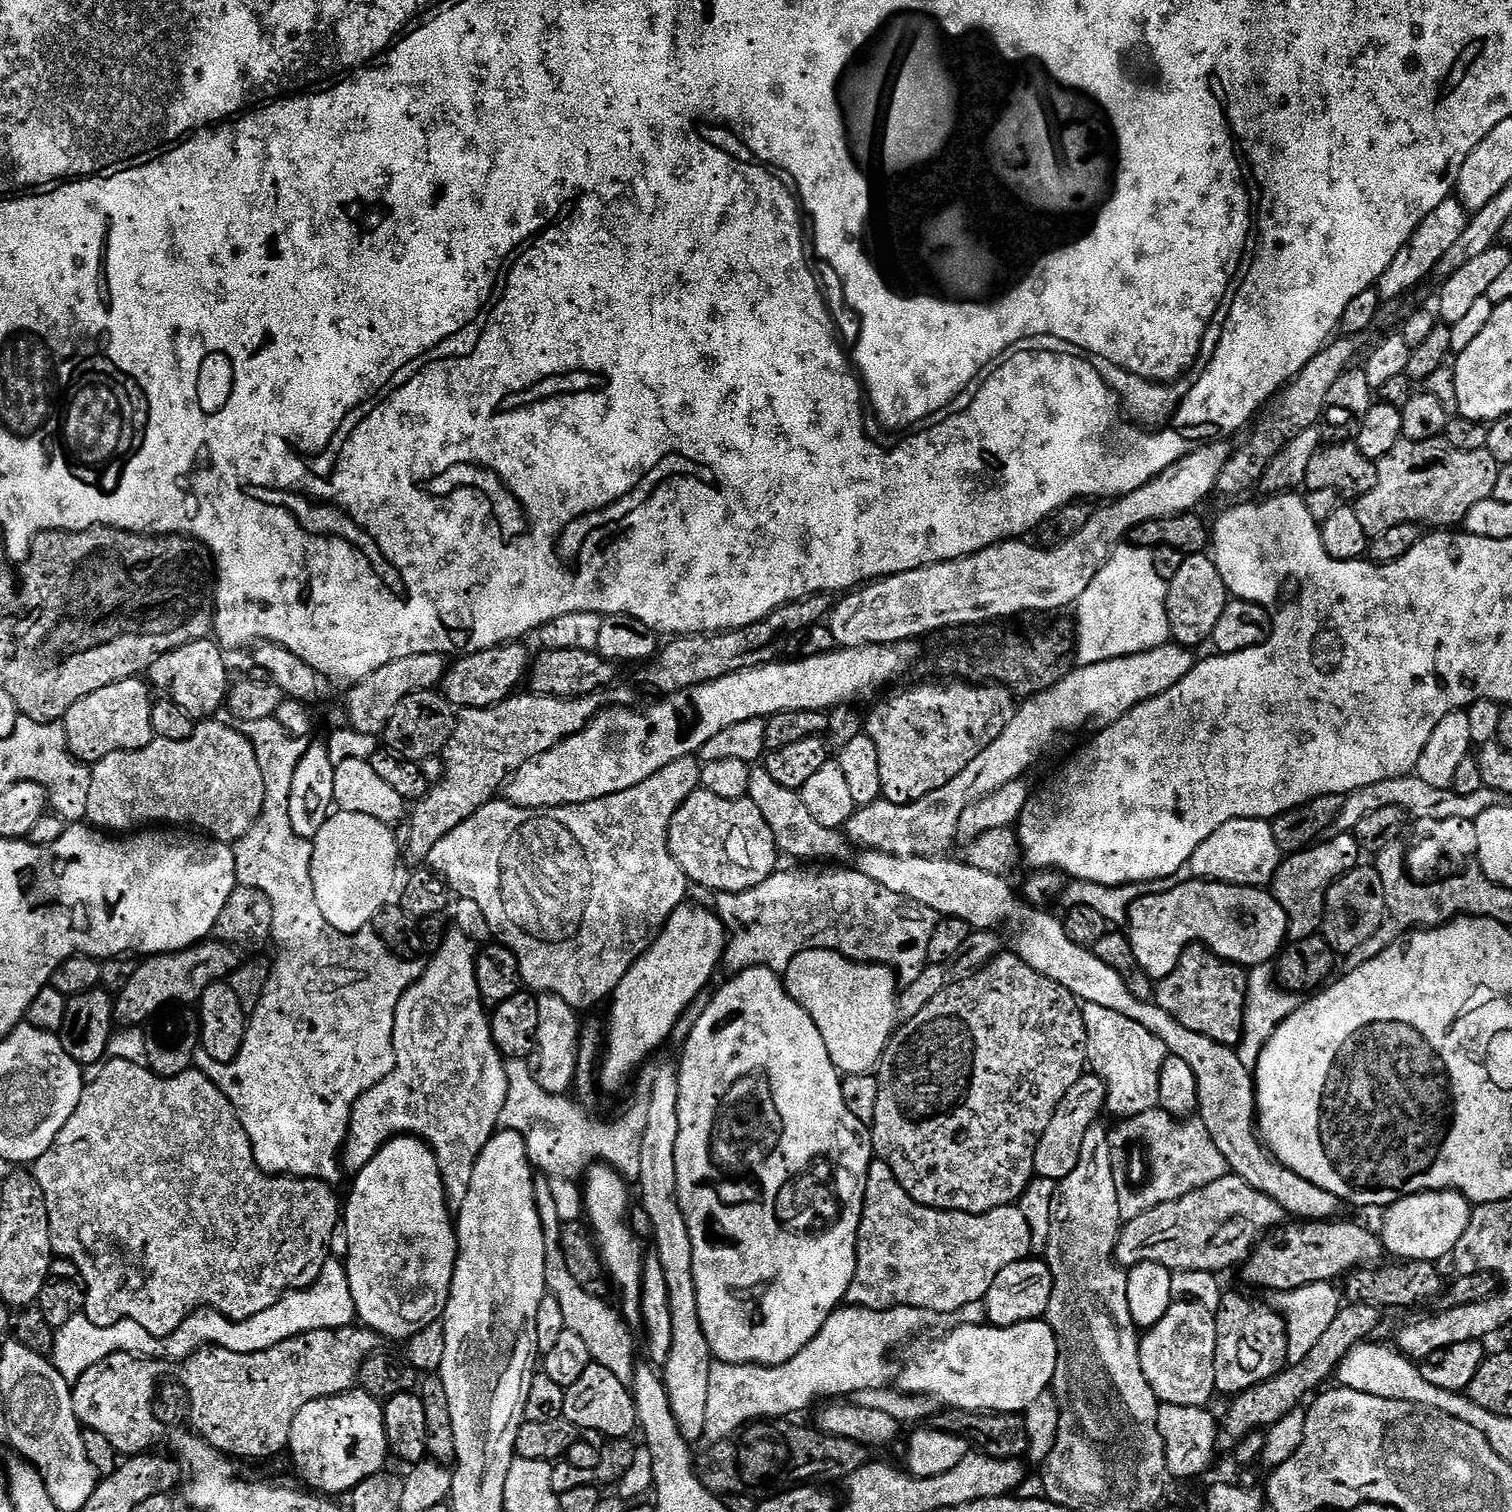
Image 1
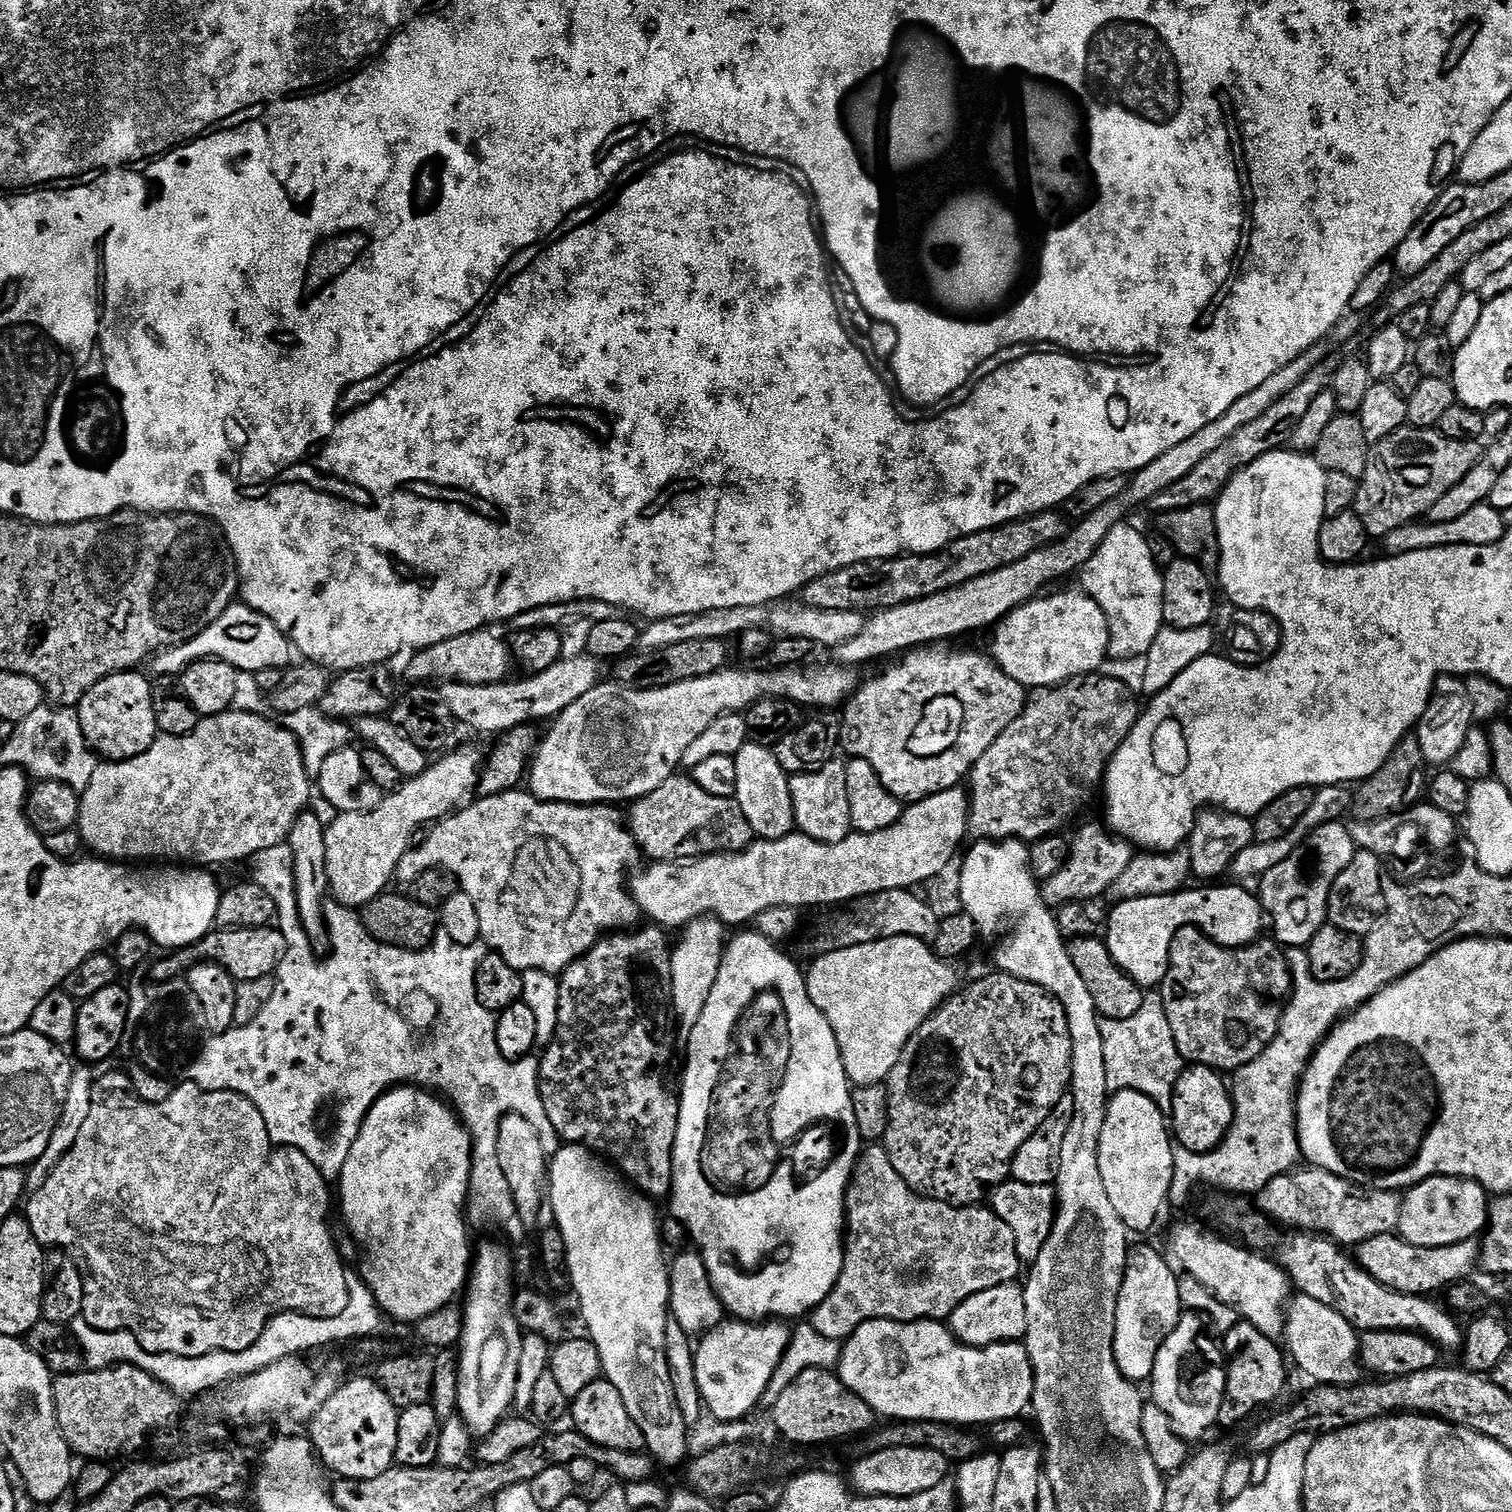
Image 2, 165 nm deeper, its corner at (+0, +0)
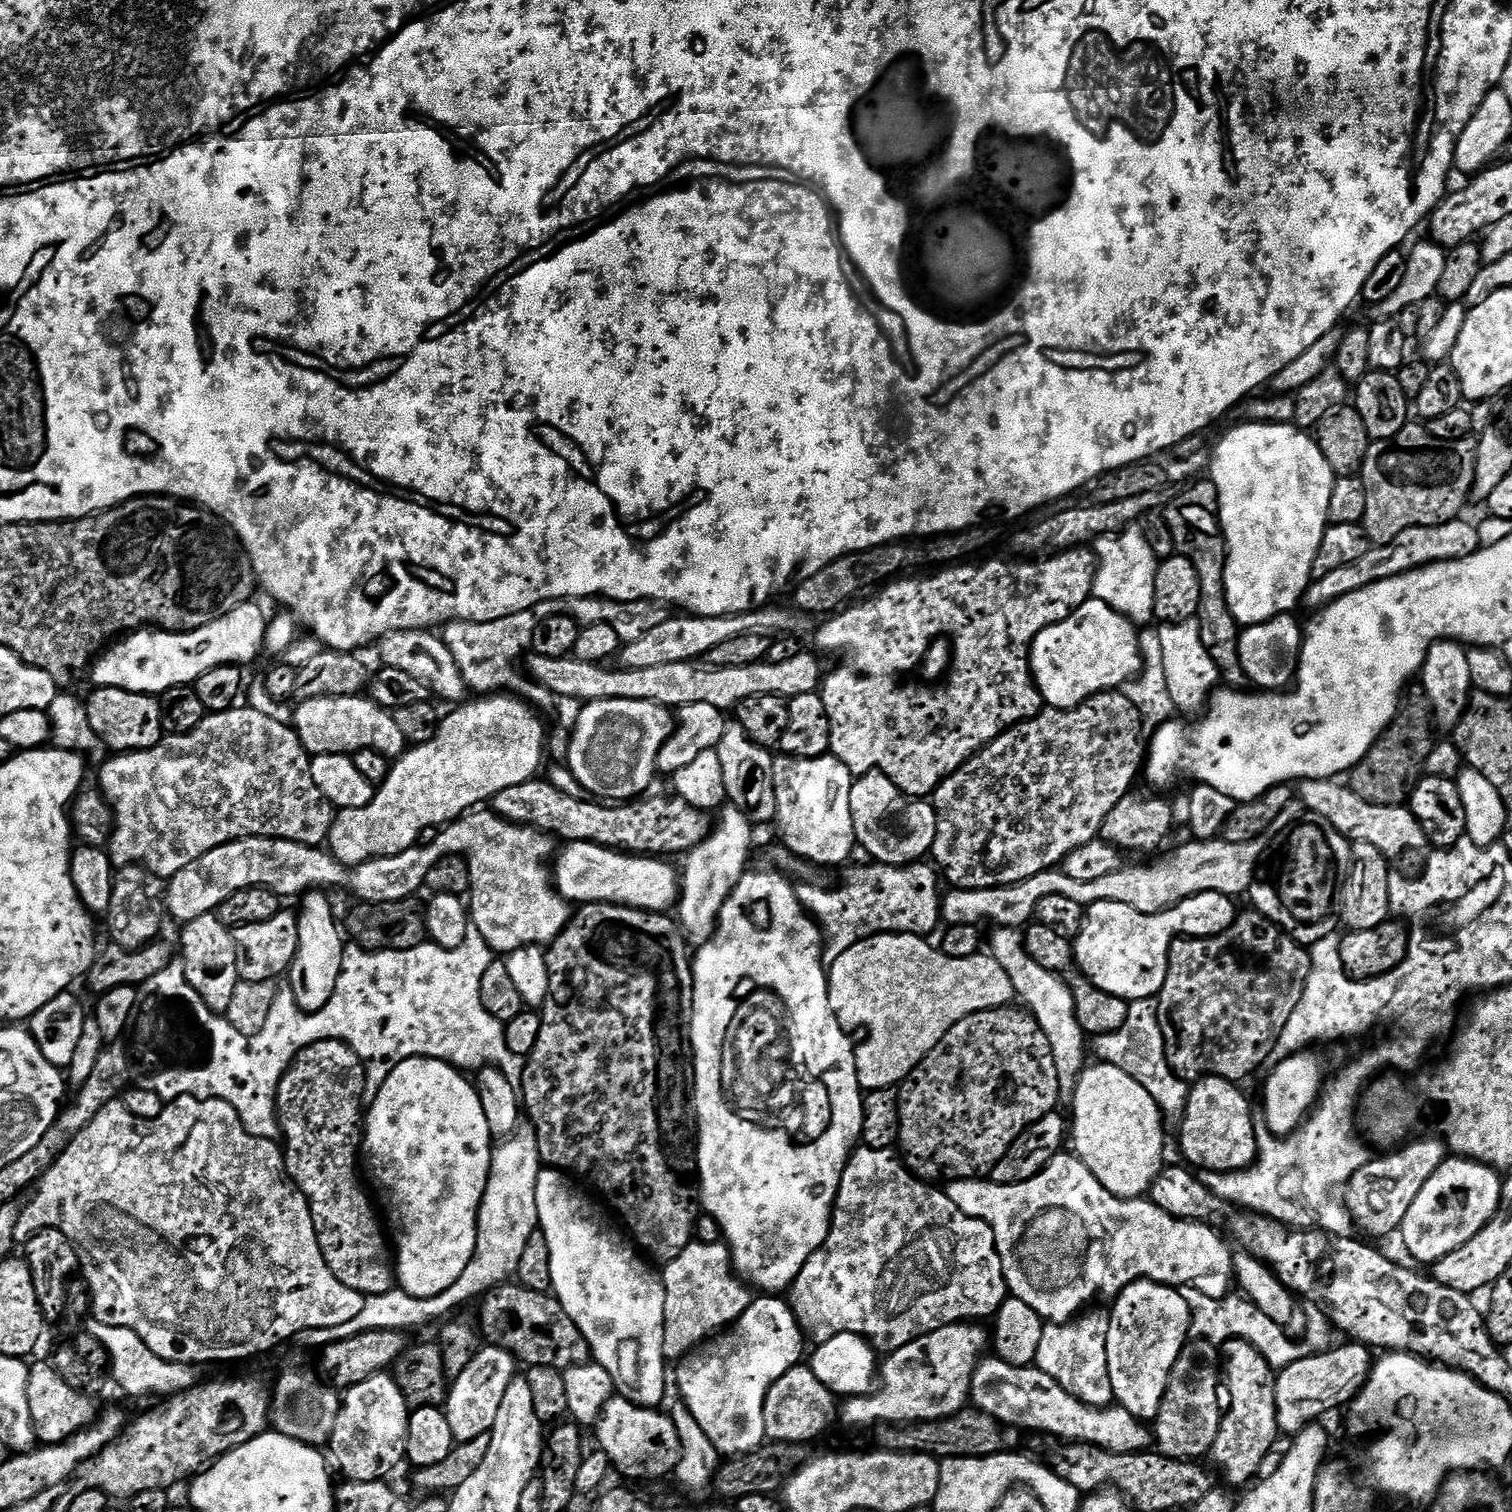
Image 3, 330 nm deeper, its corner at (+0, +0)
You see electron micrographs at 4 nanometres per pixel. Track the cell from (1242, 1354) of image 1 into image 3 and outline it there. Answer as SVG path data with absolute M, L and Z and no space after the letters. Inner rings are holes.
M1249 1340L1228 1341L1222 1348L1222 1360L1226 1365L1226 1411L1210 1456L1220 1463L1230 1483L1248 1486L1261 1475L1260 1467L1275 1446L1276 1436L1281 1435L1274 1402L1276 1372Z

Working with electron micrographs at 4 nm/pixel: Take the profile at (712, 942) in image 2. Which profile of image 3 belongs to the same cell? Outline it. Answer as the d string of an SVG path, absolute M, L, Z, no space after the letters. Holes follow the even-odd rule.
M735 806L721 807L718 815L720 817L717 820L715 817L708 837L683 857L684 872L682 868L678 924L689 941L703 941L715 929L726 898L730 898L734 886L744 877L749 867L748 855L752 852L753 821L748 819L741 808Z

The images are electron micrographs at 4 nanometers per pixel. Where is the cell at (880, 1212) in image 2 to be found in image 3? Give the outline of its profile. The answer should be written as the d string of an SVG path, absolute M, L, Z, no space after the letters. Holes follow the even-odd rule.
M857 1147L848 1158L848 1164L844 1168L844 1173L840 1175L840 1185L836 1195L836 1205L832 1208L832 1221L830 1230L823 1248L818 1249L814 1255L802 1266L798 1278L790 1289L790 1305L793 1314L803 1335L812 1342L823 1342L834 1338L843 1332L858 1334L864 1337L869 1344L885 1353L891 1354L896 1349L930 1334L947 1324L959 1324L961 1322L976 1322L980 1316L995 1317L1004 1301L1009 1299L1008 1283L1002 1270L1002 1258L998 1252L994 1230L984 1220L979 1220L973 1216L962 1214L954 1202L950 1202L947 1191L938 1189L931 1183L925 1182L921 1177L913 1174L907 1163L891 1148L866 1148Z

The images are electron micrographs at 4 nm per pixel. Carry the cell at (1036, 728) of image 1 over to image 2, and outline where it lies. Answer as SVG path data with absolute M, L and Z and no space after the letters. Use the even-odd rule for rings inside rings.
M957 786L942 790L925 800L909 803L901 811L900 820L894 822L894 826L886 826L886 830L877 832L853 831L842 842L827 844L803 834L793 834L777 840L757 839L742 852L718 852L715 856L701 856L687 862L652 862L647 865L649 868L645 872L631 877L630 891L641 913L645 917L649 916L653 925L680 930L704 916L715 916L726 926L747 925L771 907L804 910L824 908L827 904L844 906L861 896L873 896L899 888L912 890L942 873L946 862L961 851L960 843L966 840L968 833L970 799L969 793L962 789Z

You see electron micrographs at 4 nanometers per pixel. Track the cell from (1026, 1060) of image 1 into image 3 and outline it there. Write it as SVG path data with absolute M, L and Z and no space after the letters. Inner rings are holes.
M1016 1007L991 1008L988 1012L975 1012L973 1016L962 1018L962 1022L958 1022L953 1026L946 1034L946 1038L942 1038L942 1042L938 1042L938 1046L934 1046L934 1050L930 1050L928 1057L904 1079L903 1084L899 1085L900 1138L898 1148L906 1157L906 1163L909 1169L925 1181L940 1182L936 1180L942 1179L943 1176L946 1178L945 1181L948 1182L954 1180L975 1180L977 1178L987 1177L991 1173L993 1166L1008 1153L1012 1143L1030 1125L1041 1120L1046 1114L1057 1111L1058 1105L1056 1103L1062 1099L1062 1093L1060 1091L1058 1070L1052 1057L1052 1047L1048 1041L1048 1035L1040 1029L1031 1011L1025 1010L1023 1007L1020 1007L1021 1009Z

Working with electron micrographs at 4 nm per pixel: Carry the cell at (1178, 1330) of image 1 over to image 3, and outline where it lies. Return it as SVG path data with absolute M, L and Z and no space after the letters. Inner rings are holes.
M1203 1338L1197 1341L1197 1344L1196 1341L1189 1343L1176 1363L1154 1421L1155 1447L1163 1455L1173 1456L1176 1460L1199 1461L1204 1458L1200 1456L1207 1457L1220 1429L1222 1380L1216 1375L1219 1372L1221 1375L1222 1364L1218 1359L1218 1348Z

